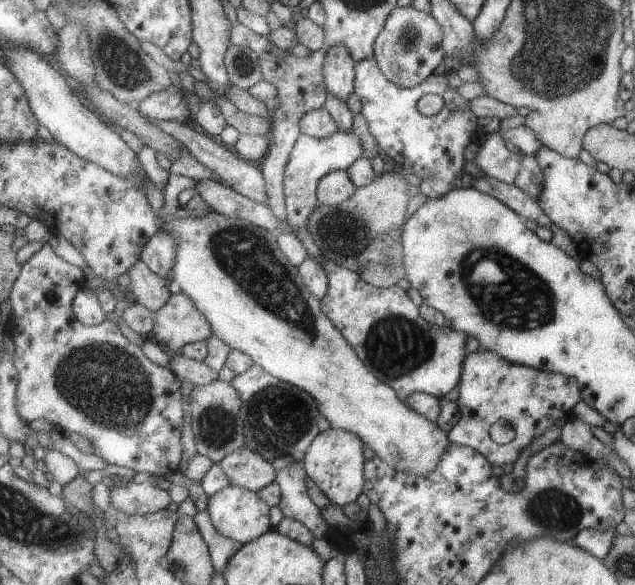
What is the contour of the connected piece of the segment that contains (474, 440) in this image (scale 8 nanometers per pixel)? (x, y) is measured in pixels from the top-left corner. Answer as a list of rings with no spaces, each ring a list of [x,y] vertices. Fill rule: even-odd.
[[[482,349],[464,355],[457,388],[460,420],[447,432],[449,443],[468,447],[480,453],[490,465],[500,467],[513,464],[520,457],[520,451],[548,427],[562,427],[563,423],[571,421],[575,417],[573,407],[581,401],[576,379],[510,363]],[[498,419],[507,421],[514,430],[514,439],[506,445],[497,445],[488,434],[490,426]]]

